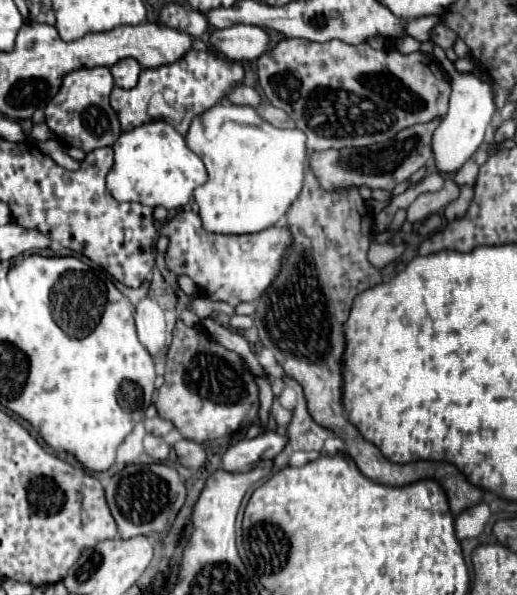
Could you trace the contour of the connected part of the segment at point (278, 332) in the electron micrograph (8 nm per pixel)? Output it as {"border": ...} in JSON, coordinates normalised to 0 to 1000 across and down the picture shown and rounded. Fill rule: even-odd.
{"border":[[[594,286],[590,289],[590,309],[586,309],[586,323],[578,329],[574,339],[567,339],[567,346],[555,356],[555,383],[563,387],[563,413],[555,417],[555,427],[547,430],[544,440],[544,454],[532,464],[532,474],[524,474],[524,481],[501,497],[497,504],[497,518],[493,518],[493,531],[489,541],[501,555],[501,571],[513,585],[524,585],[536,612],[544,612],[544,618],[551,622],[555,632],[571,635],[594,669],[594,686],[602,689],[602,703],[609,703],[609,709],[617,709],[617,716],[632,716],[632,723],[640,723],[648,733],[656,733],[667,746],[671,746],[671,763],[687,773],[687,780],[694,783],[694,790],[718,803],[721,810],[741,810],[745,817],[787,817],[795,810],[810,810],[810,803],[841,803],[841,810],[849,810],[849,817],[857,817],[857,827],[865,830],[868,850],[876,867],[884,867],[888,861],[903,857],[907,850],[919,850],[930,844],[934,824],[907,813],[903,803],[868,776],[834,776],[834,773],[810,773],[810,776],[795,776],[795,780],[756,780],[737,756],[710,743],[694,723],[671,706],[663,682],[660,682],[660,649],[663,649],[663,632],[660,632],[660,598],[667,588],[667,568],[663,568],[663,541],[675,531],[679,511],[691,497],[691,491],[714,487],[729,477],[737,477],[737,464],[733,454],[714,444],[710,437],[710,420],[718,410],[718,393],[721,393],[721,370],[718,370],[718,356],[706,343],[706,336],[694,329],[694,323],[683,316],[675,323],[629,323],[613,299]]]}

